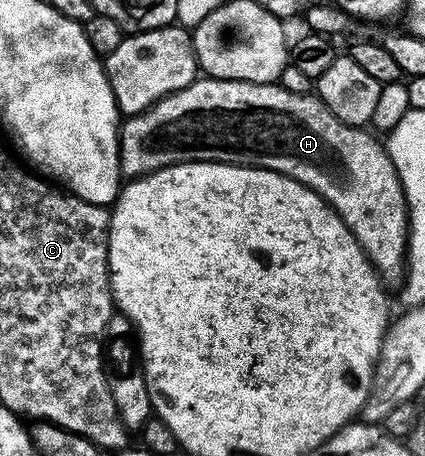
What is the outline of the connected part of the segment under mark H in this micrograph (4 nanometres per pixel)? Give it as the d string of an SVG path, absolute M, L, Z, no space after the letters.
M198 78L190 86L178 90L169 96L163 96L159 102L148 108L147 111L137 116L129 117L120 130L120 167L121 173L128 178L146 176L158 169L168 168L171 164L191 164L193 162L207 162L210 164L241 164L243 168L265 168L271 172L277 172L288 176L291 180L298 181L302 186L314 190L326 201L332 209L342 218L342 222L352 231L354 238L362 246L362 250L368 255L368 261L372 267L380 273L385 281L396 280L405 275L406 257L408 255L408 205L404 202L404 191L400 186L400 179L396 176L396 167L392 165L388 157L388 149L383 143L375 140L377 137L371 131L364 128L352 128L344 124L335 116L324 103L315 95L302 96L294 94L290 90L275 84L250 84L241 80L213 80L211 78Z

